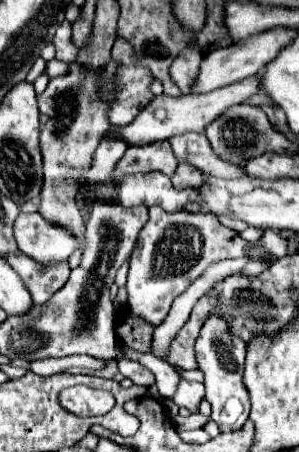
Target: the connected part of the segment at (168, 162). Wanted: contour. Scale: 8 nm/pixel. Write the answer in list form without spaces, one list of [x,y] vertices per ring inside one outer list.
[[[155,141],[153,145],[129,145],[121,161],[115,165],[113,183],[125,179],[131,173],[149,173],[161,171],[165,175],[173,175],[177,167],[177,159],[169,141]]]

